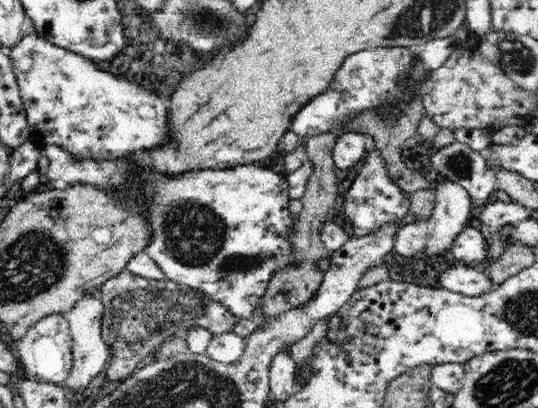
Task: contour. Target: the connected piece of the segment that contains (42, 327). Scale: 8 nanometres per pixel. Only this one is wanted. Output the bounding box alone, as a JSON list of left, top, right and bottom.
[16,312,72,385]

